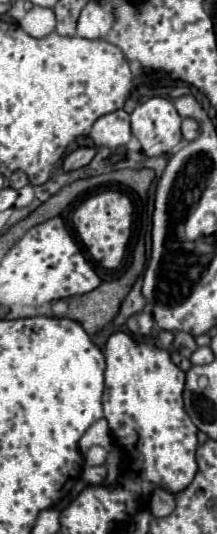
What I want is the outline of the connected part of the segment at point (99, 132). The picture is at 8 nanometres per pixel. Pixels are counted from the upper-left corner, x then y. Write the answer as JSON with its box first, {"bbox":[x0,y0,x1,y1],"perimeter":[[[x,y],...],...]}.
{"bbox":[90,109,132,147],"perimeter":[[[124,109],[112,111],[108,115],[102,115],[90,131],[90,137],[98,147],[108,145],[108,147],[118,147],[126,145],[132,137],[130,131],[130,115]]]}

